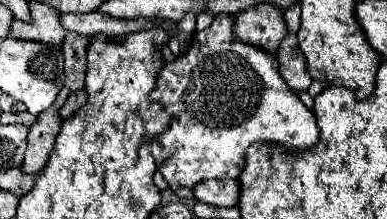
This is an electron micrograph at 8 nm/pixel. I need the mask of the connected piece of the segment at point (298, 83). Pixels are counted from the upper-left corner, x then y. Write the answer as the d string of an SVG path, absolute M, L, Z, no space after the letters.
M288 33L280 47L278 47L278 61L280 61L280 73L286 79L286 83L298 93L310 87L312 77L308 73L308 65L304 55L298 51L298 39L296 33Z

